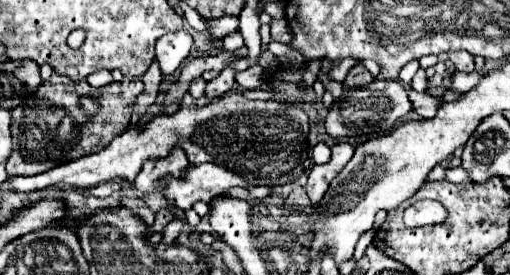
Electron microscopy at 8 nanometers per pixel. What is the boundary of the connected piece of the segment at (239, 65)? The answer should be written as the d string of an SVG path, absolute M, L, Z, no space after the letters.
M245 58L231 63L231 65L227 65L227 67L223 67L223 69L219 71L219 75L217 75L213 81L207 83L207 91L205 91L205 93L207 93L209 97L219 97L219 95L227 93L235 84L235 73L246 70L249 67L249 62Z

